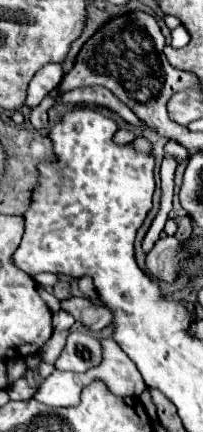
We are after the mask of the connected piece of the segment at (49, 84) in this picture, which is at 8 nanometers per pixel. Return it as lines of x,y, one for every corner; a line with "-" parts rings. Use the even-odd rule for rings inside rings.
47,64
43,66
31,80
29,90
27,90
27,106
37,106
45,94
55,90
63,78
63,68
61,64

